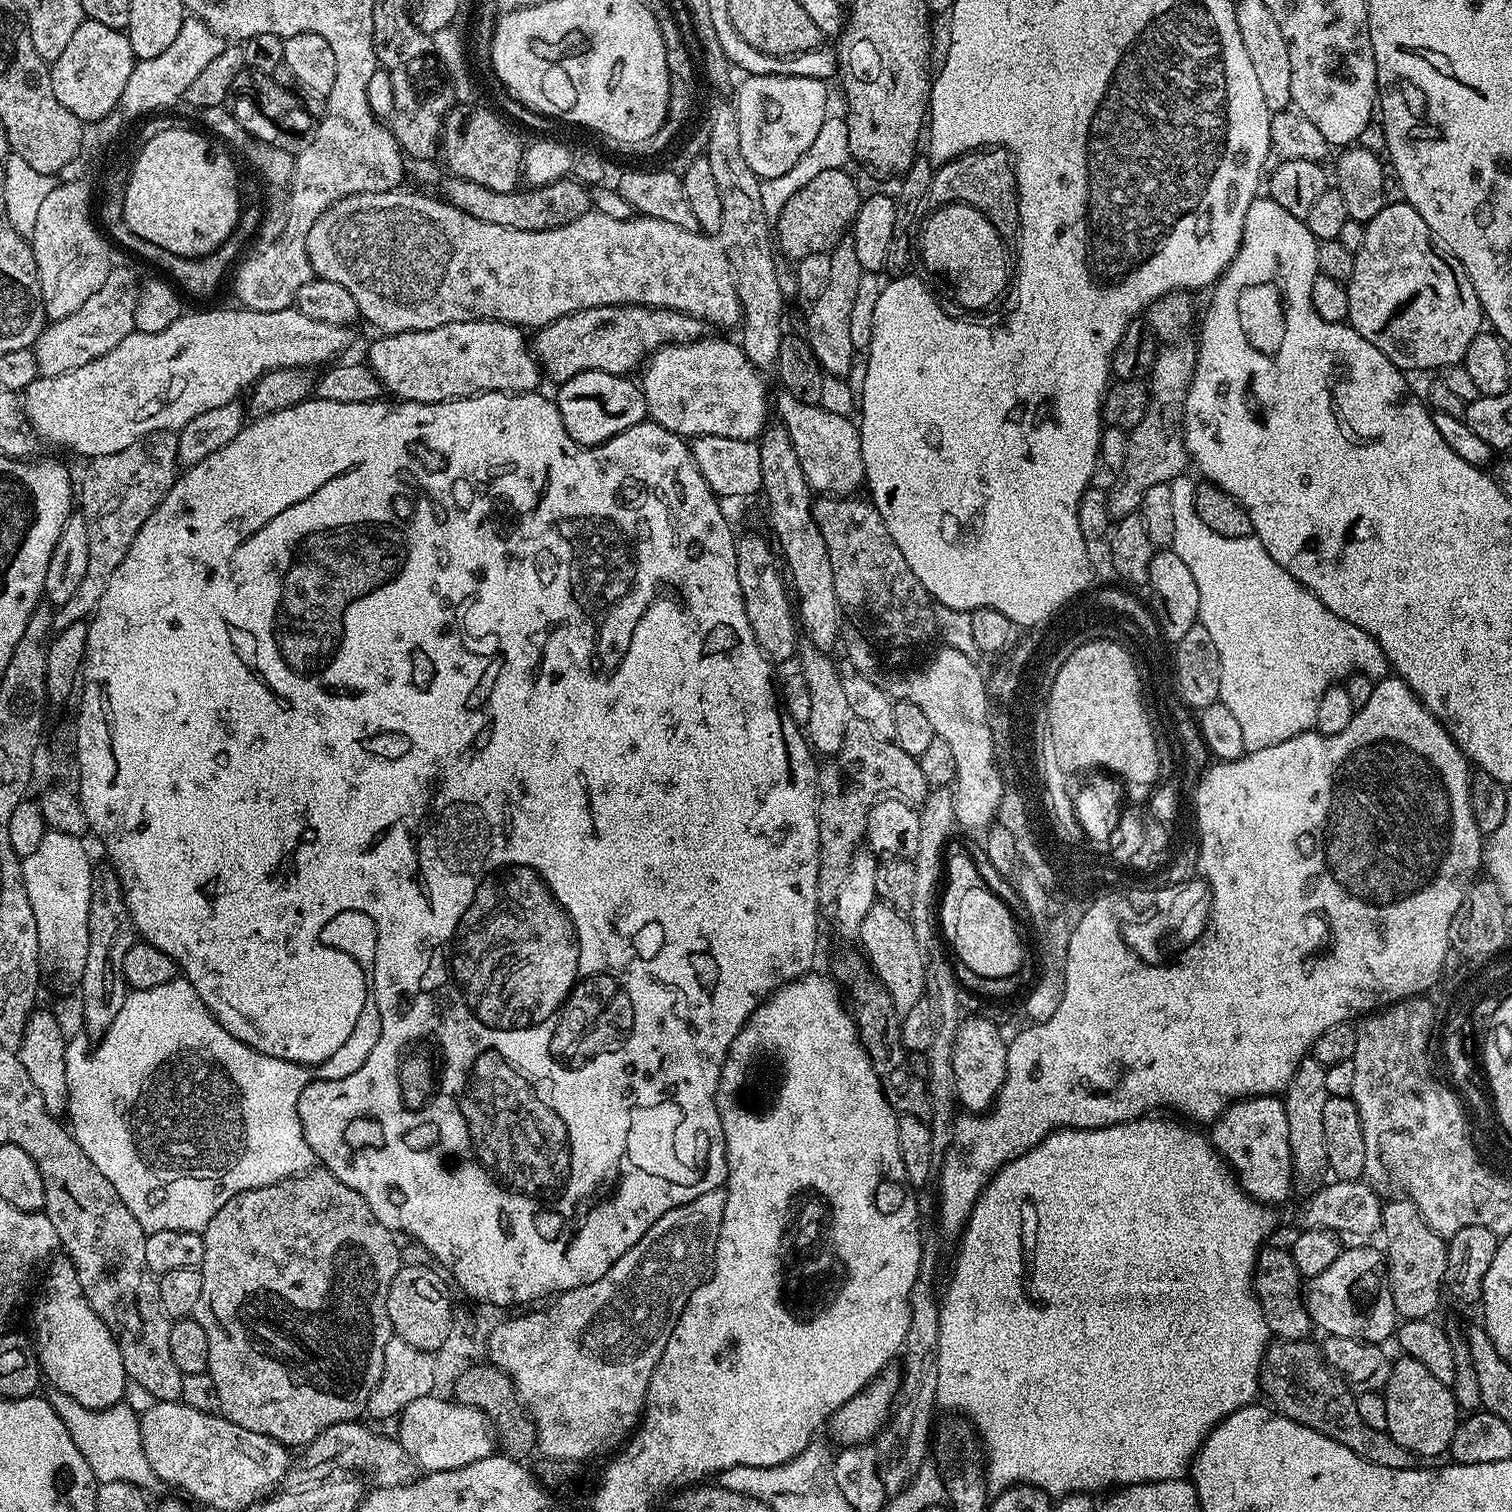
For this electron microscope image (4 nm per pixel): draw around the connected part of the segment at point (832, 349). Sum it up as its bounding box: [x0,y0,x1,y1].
[806,238,865,377]

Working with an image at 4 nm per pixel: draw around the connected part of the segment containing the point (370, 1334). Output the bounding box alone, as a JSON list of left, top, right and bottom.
[194,1171,402,1450]

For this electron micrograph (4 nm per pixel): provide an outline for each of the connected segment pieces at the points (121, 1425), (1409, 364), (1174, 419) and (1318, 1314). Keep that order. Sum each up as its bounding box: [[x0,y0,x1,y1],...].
[[51,1391,157,1490],[1346,202,1486,370],[1108,342,1196,517],[1303,1247,1398,1345]]

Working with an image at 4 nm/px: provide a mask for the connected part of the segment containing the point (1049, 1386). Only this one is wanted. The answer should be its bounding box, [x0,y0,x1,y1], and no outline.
[936,1118,1276,1498]

